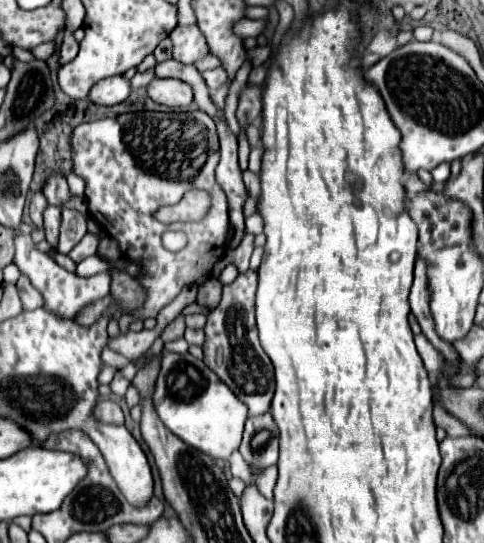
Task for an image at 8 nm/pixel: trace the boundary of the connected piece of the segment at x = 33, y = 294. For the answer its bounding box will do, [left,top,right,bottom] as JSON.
[16,275,42,311]

